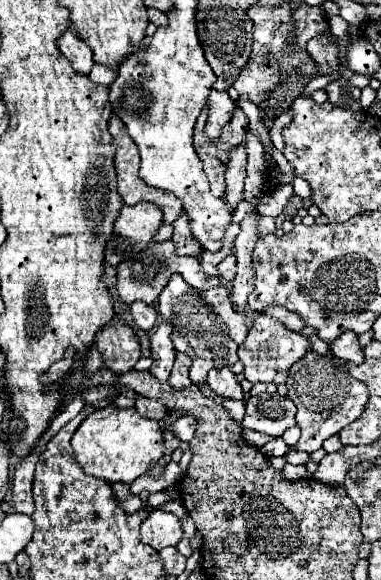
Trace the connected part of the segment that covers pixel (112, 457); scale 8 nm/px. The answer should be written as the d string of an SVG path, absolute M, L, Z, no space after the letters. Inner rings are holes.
M107 405L91 413L75 431L71 447L75 451L75 461L79 463L83 473L105 479L107 483L121 481L127 485L145 475L147 469L151 469L165 453L161 425L157 421L143 419L135 407L119 409L115 405Z

